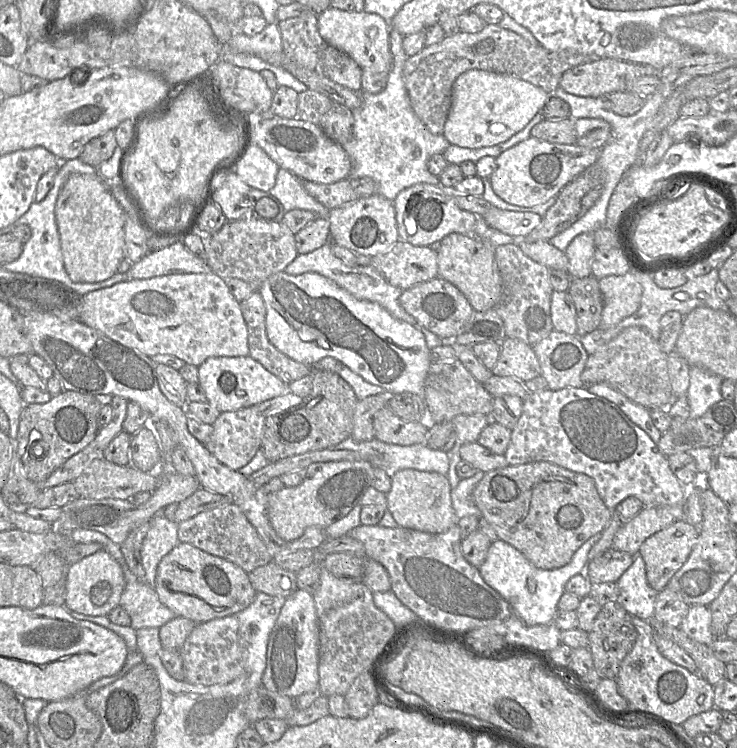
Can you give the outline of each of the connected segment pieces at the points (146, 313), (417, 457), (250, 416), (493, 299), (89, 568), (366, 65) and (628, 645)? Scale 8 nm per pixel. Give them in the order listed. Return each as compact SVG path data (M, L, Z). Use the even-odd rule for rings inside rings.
M213 271L127 280L89 292L82 296L79 321L146 356L173 355L196 367L210 357L249 355L240 303Z
M385 443L384 452L372 455L372 465L385 470L391 477L403 469L437 472L447 475L451 490L455 489L460 481L457 474L457 465L462 460L459 454L460 444L457 443L450 453L433 450L425 443L401 446Z
M251 407L223 412L212 424L213 432L208 442L203 445L220 463L239 472L261 448L265 419L264 415Z
M451 233L430 247L437 251L439 277L456 286L474 311L486 311L497 306L501 298L502 282L494 256L496 247L472 234L460 233Z
M100 549L66 567L63 604L82 614L106 616L118 605L124 586L125 579L121 565L108 552Z
M328 7L318 15L318 31L322 38L349 55L362 69L389 74L392 67L390 25L375 13L344 11Z
M611 602L602 606L594 620L588 632L588 649L592 655L594 670L601 679L615 679L621 662L632 650L637 639L632 618L619 602Z

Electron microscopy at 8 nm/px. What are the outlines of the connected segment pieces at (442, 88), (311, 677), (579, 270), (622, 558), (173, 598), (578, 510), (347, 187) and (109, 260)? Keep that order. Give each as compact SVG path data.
M486 25L479 32L460 31L446 36L442 41L423 47L418 53L407 58L403 68L403 78L411 106L426 128L433 134L443 134L452 100L452 87L460 74L479 69L510 74L553 95L564 72L590 62L590 56L575 49L550 51L540 44L532 44L519 34Z
M296 590L286 598L267 647L262 687L292 699L314 690L319 683L319 627L312 593Z
M593 232L577 235L567 247L567 274L571 279L585 278L591 275L591 263L596 247Z
M610 548L590 560L585 573L592 583L616 583L622 574L632 565L634 556L629 553Z
M182 542L160 560L153 589L159 601L176 616L195 623L236 614L247 608L257 593L248 573L239 566Z
M551 462L509 465L484 472L473 490L473 501L500 540L515 547L534 566L557 569L570 562L575 552L591 537L602 533L612 519L612 510L602 501L593 479Z
M344 179L332 184L303 180L303 185L311 196L329 210L360 198L353 190L350 179Z
M99 174L71 175L59 193L55 217L64 267L72 281L101 282L118 272L124 259L125 213Z

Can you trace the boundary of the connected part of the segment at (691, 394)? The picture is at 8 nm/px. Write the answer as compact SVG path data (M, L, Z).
M690 366L687 400L689 418L699 418L715 403L721 401L720 376L709 373L697 366Z

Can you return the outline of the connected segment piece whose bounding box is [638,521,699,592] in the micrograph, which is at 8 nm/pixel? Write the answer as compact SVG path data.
M675 521L647 538L638 554L645 562L649 585L657 592L665 589L672 576L687 561L699 538L699 528Z

